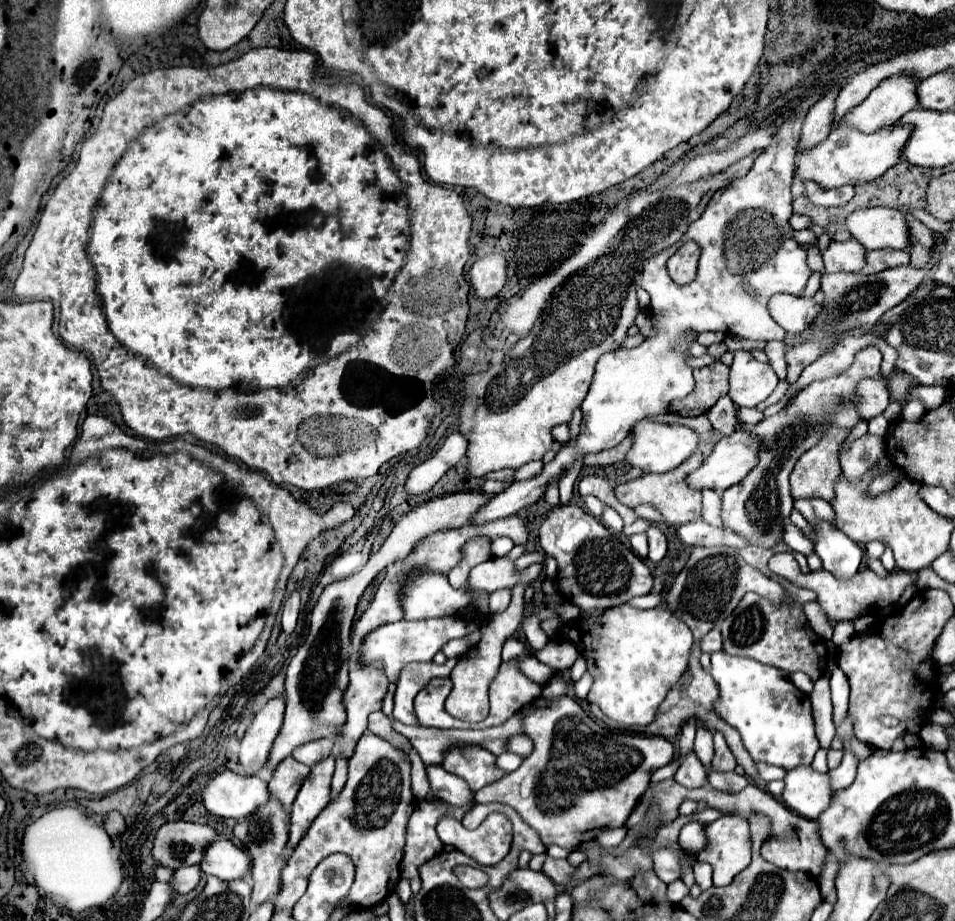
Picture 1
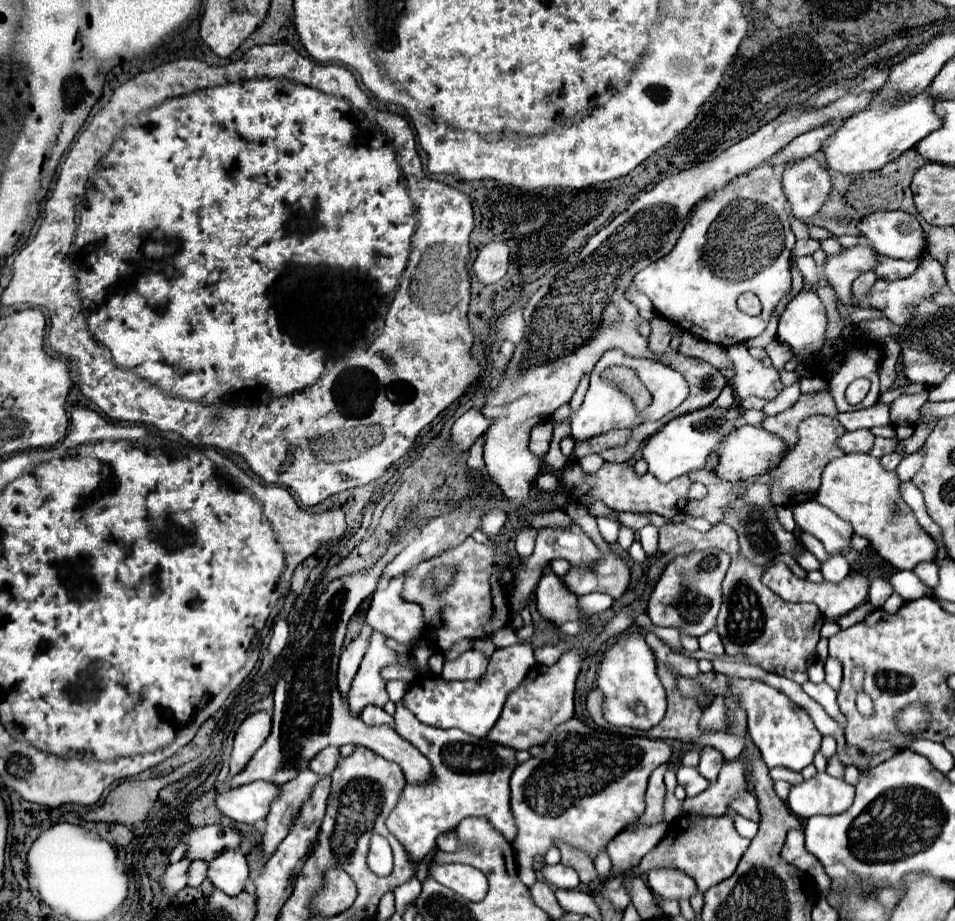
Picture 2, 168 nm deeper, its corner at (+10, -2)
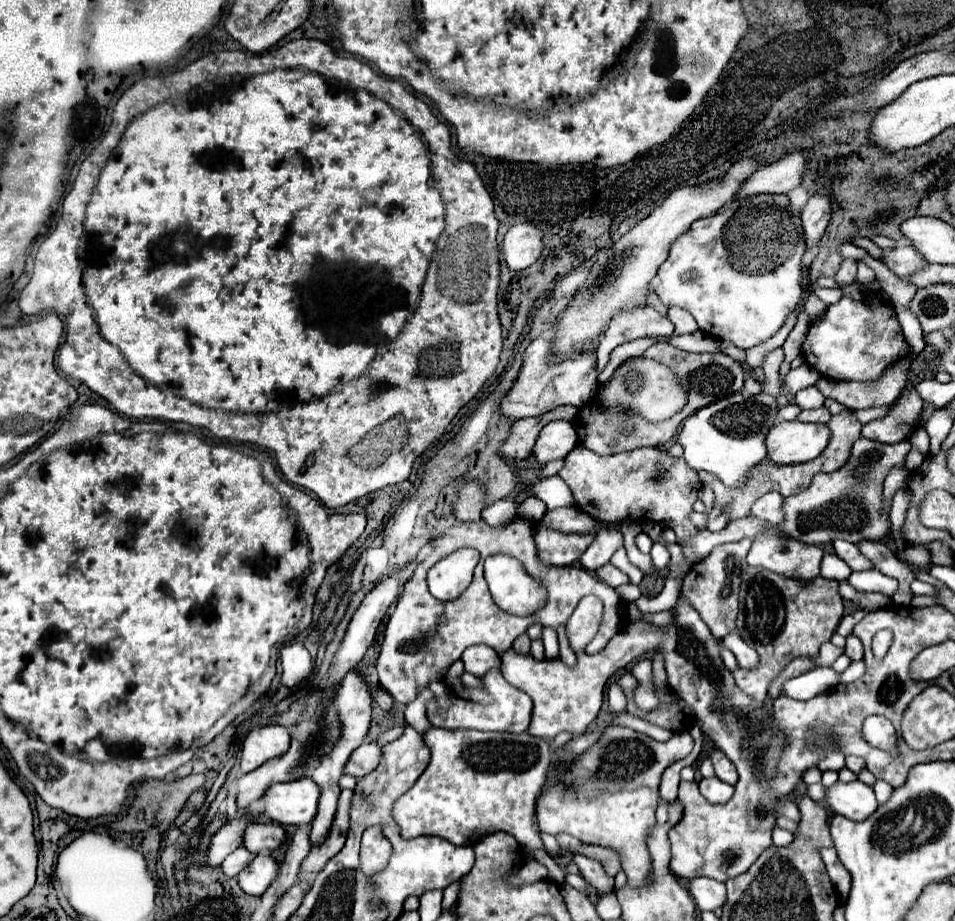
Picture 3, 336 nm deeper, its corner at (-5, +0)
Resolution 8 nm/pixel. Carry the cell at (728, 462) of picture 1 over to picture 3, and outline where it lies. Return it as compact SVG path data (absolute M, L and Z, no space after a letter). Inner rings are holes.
M799 421L777 423L765 437L767 459L773 465L795 465L815 459L829 441L825 425L807 425Z

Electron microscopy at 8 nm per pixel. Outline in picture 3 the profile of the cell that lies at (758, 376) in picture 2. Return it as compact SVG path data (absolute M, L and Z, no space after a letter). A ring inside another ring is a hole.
M803 363L801 367L797 369L791 369L785 377L781 377L781 387L785 391L789 391L791 395L795 395L797 391L805 389L805 387L811 387L815 385L815 381L819 379L821 375L815 373L815 369L811 369L807 363Z

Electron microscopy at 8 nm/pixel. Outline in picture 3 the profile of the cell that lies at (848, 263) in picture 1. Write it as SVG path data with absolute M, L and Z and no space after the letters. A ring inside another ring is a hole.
M895 245L893 249L885 249L881 263L885 263L897 277L909 277L915 269L927 265L927 261L923 261L911 245Z

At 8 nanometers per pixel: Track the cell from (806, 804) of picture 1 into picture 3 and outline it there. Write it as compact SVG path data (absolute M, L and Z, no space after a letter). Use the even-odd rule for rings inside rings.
M837 781L833 787L825 789L825 805L833 813L839 813L853 821L863 821L863 817L869 817L879 803L869 785L861 781Z

